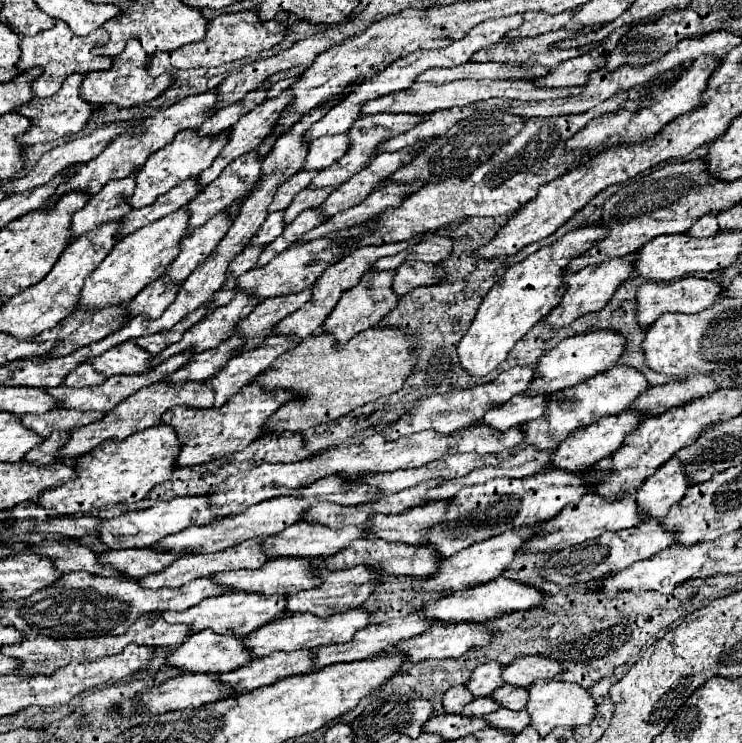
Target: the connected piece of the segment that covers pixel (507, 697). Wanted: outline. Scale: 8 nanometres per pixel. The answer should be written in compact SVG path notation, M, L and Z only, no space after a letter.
M511 685L499 687L491 697L505 709L523 709L525 701L527 701L525 689L517 689L517 687L511 687Z

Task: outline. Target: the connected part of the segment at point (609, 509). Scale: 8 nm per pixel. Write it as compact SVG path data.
M589 493L589 497L583 497L577 505L567 505L557 517L549 519L549 525L545 525L545 533L537 537L537 541L529 541L529 545L521 547L523 551L559 551L565 547L581 545L587 539L595 539L607 531L621 531L621 529L633 529L643 521L639 505L635 501L633 493L623 493L623 497L615 501L607 501L599 493Z

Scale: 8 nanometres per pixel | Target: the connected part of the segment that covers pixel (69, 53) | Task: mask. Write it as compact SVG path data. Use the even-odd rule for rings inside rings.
M57 21L55 27L49 31L21 39L21 59L17 65L21 71L33 69L37 65L43 67L43 75L33 83L33 93L35 93L35 97L51 97L61 89L63 81L71 73L91 73L91 71L109 69L113 65L111 57L93 55L93 47L97 47L99 43L107 43L107 39L109 39L109 35L105 29L93 31L87 37L77 37L71 33L71 29L65 25L65 21Z

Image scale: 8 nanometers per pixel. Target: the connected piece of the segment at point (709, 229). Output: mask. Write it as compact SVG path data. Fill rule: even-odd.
M709 213L709 215L703 215L685 235L689 235L689 237L711 237L717 231L719 231L719 225L715 219L715 213Z

